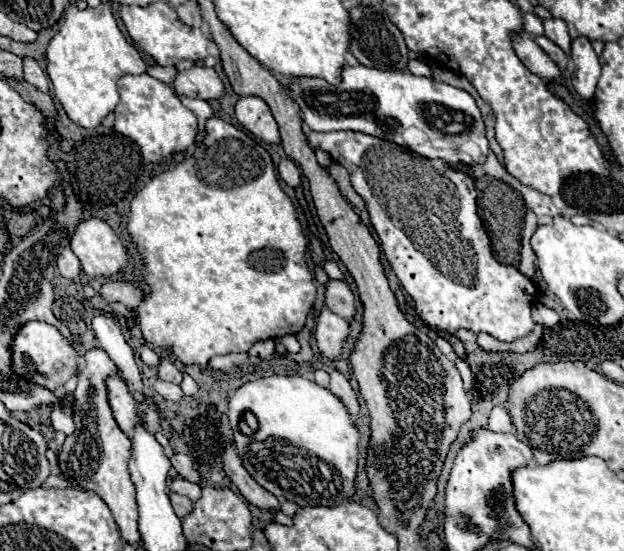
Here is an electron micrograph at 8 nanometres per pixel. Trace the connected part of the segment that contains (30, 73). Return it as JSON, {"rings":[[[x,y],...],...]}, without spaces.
{"rings":[[[23,60],[23,70],[25,70],[25,80],[29,84],[39,88],[41,92],[49,92],[49,80],[35,60]]]}

